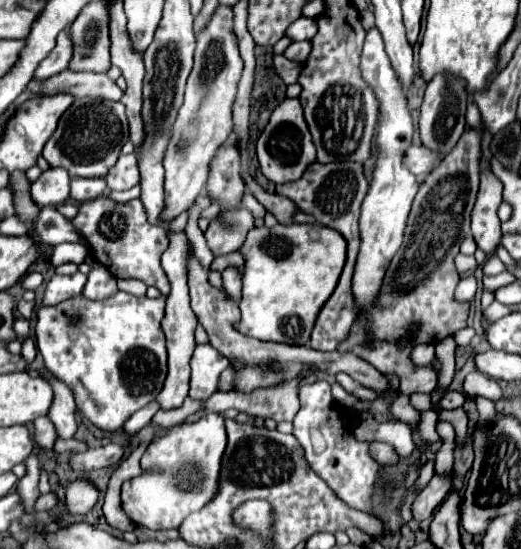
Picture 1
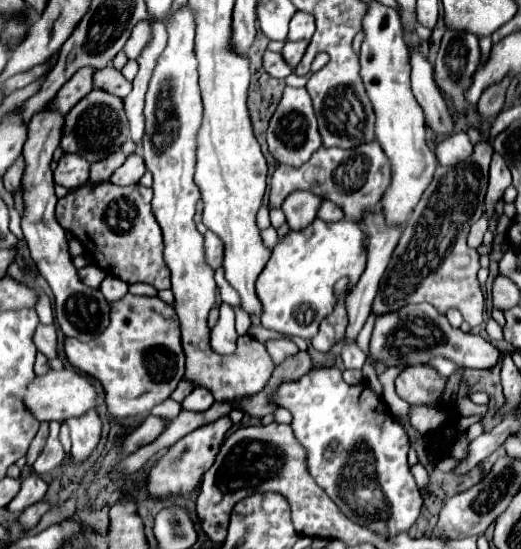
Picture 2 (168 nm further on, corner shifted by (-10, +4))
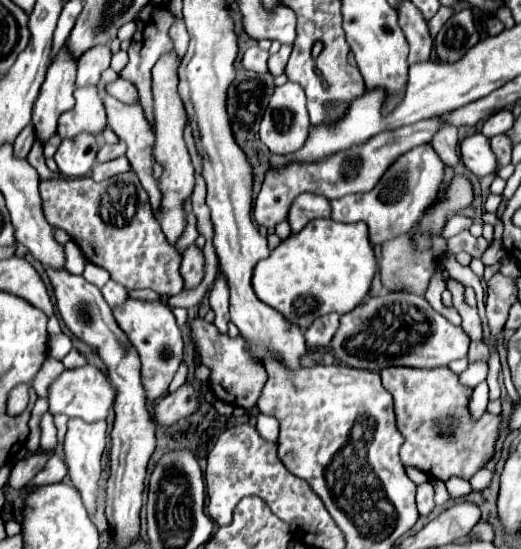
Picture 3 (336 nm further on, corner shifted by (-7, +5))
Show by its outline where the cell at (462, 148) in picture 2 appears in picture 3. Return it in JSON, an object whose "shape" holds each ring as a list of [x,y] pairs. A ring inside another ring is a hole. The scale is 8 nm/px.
{"shape":[[[484,134],[468,136],[460,144],[462,162],[468,166],[468,170],[476,176],[488,176],[498,172],[498,160],[490,148],[490,140]]]}

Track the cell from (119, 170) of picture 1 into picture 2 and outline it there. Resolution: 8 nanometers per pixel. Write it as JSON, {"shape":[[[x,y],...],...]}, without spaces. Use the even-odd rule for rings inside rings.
{"shape":[[[133,153],[127,157],[127,161],[111,175],[111,183],[115,185],[133,185],[139,183],[139,179],[145,173],[145,163],[139,153]]]}

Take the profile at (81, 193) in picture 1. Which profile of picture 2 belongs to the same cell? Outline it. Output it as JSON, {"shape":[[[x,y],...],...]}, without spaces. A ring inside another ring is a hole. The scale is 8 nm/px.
{"shape":[[[121,151],[107,155],[103,161],[97,161],[91,165],[91,175],[89,175],[89,183],[103,183],[109,181],[111,173],[121,167],[125,161],[125,155]]]}

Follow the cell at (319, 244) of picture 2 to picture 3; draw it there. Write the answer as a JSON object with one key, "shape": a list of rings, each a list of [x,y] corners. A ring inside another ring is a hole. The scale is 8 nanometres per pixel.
{"shape":[[[330,218],[312,220],[304,230],[280,242],[268,258],[258,262],[252,278],[256,296],[306,330],[316,318],[330,312],[346,314],[370,292],[376,276],[376,256],[364,222],[340,224]]]}

